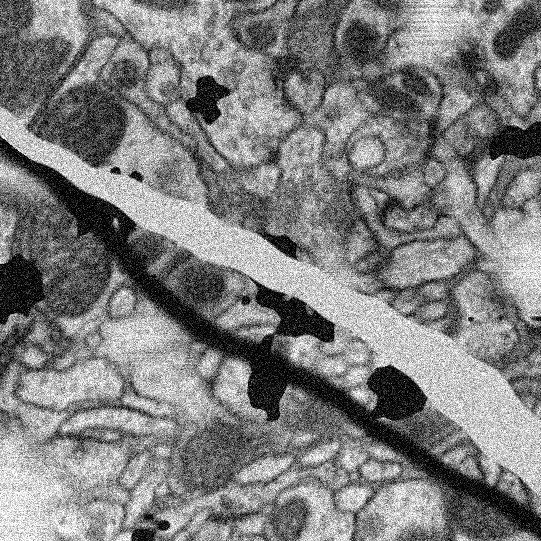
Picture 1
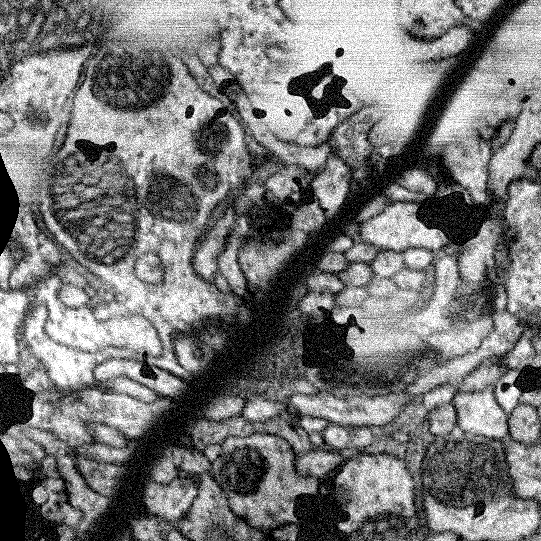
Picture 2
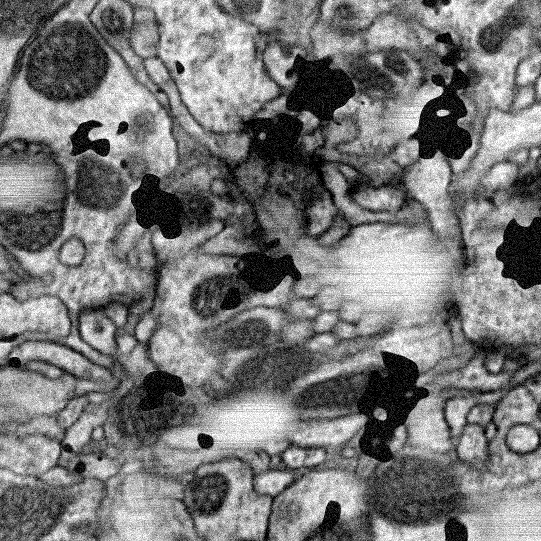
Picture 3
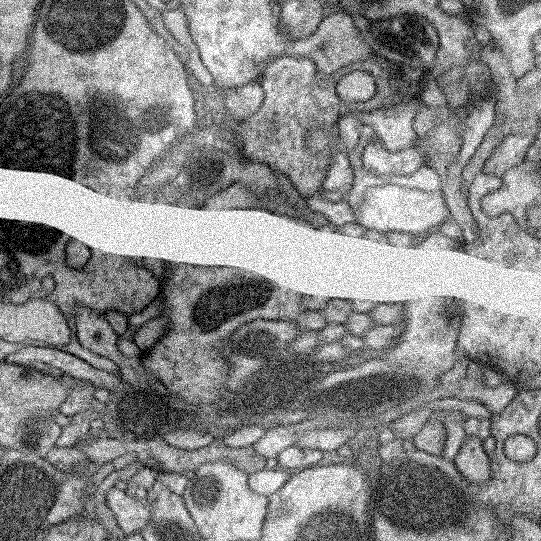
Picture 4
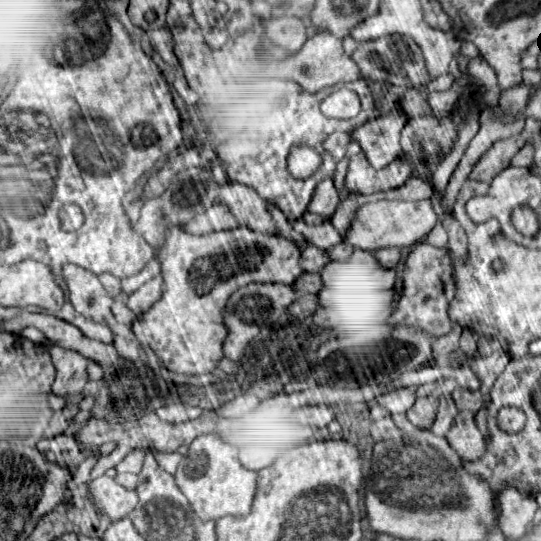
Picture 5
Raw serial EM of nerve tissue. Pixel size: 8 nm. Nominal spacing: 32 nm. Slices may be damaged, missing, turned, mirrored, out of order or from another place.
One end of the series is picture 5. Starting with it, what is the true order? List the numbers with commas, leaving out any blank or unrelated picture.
5, 4, 1, 3, 2

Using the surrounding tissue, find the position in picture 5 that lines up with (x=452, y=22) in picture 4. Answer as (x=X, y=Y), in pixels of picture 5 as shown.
(x=437, y=37)

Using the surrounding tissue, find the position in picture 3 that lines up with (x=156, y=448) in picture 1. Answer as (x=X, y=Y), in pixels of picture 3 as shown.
(x=95, y=394)

